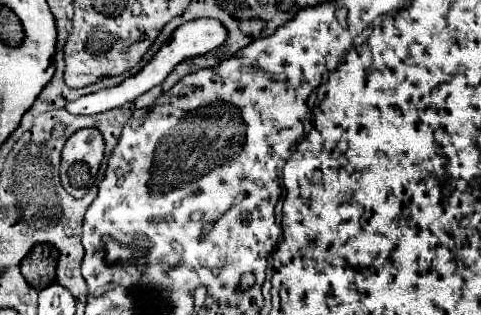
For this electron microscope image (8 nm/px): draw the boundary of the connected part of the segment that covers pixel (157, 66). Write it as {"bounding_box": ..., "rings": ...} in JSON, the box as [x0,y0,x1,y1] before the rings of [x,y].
{"bounding_box":[65,19,227,115],"rings":[[[195,19],[195,21],[189,21],[189,23],[183,23],[181,27],[177,27],[171,35],[171,39],[151,57],[151,61],[135,75],[127,77],[121,85],[117,87],[109,87],[109,89],[101,89],[97,93],[91,93],[91,95],[85,95],[69,105],[65,105],[65,109],[73,115],[97,115],[97,113],[103,113],[103,111],[109,111],[109,109],[117,109],[117,107],[123,107],[125,103],[137,99],[139,95],[147,93],[149,89],[153,89],[155,85],[159,85],[171,71],[175,65],[179,65],[181,61],[189,59],[189,57],[197,57],[197,55],[205,55],[217,47],[223,45],[223,41],[227,39],[227,31],[223,29],[221,23],[217,23],[217,19]]]}

